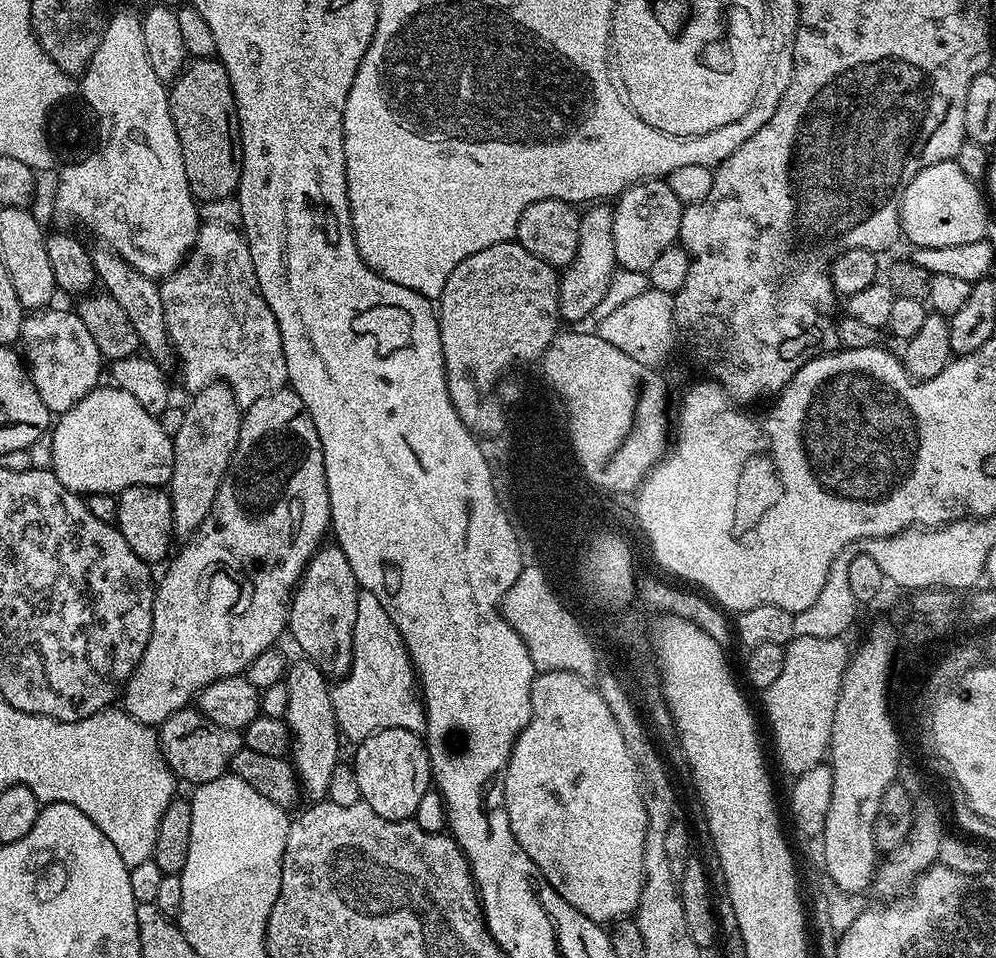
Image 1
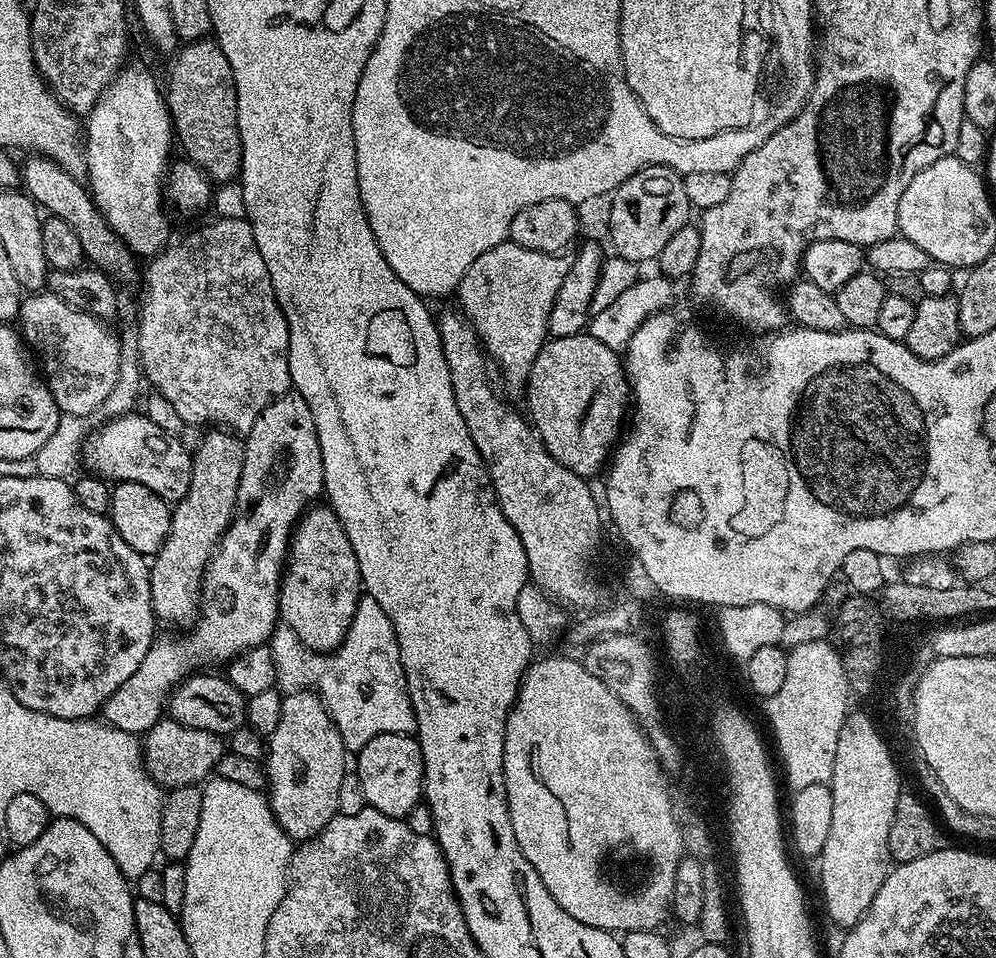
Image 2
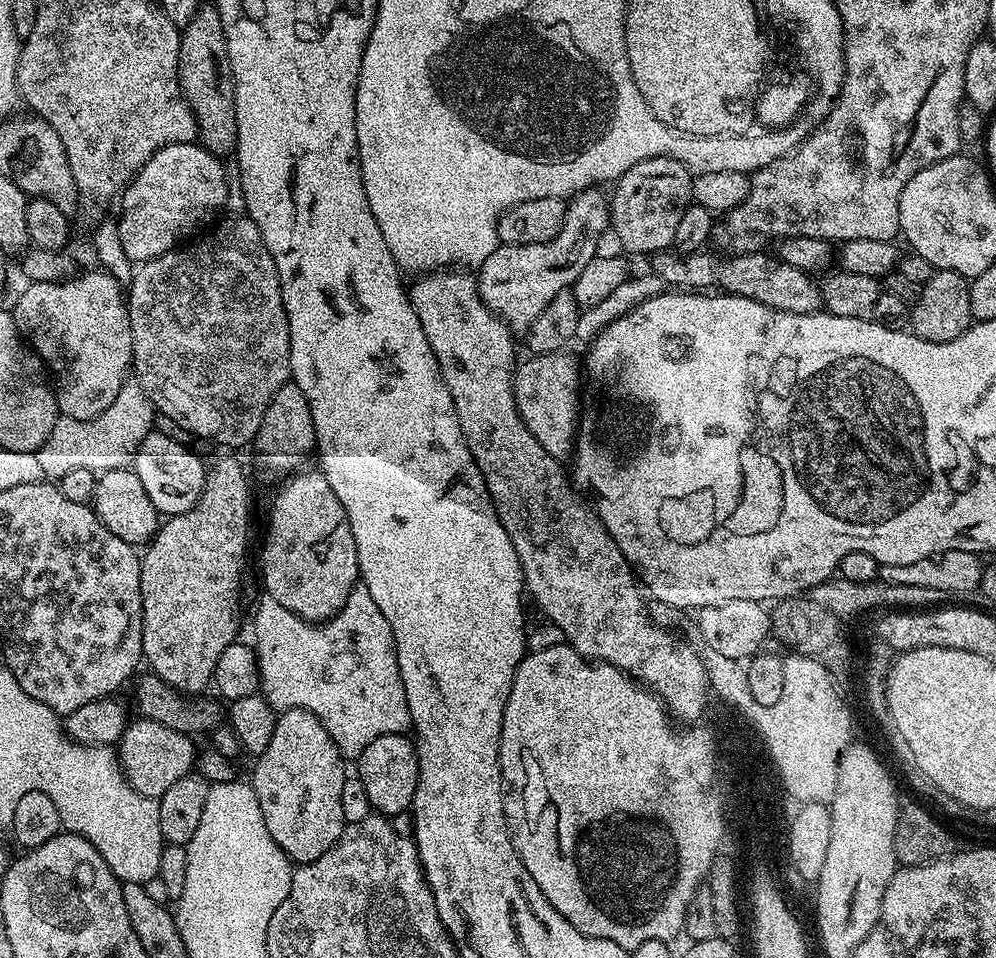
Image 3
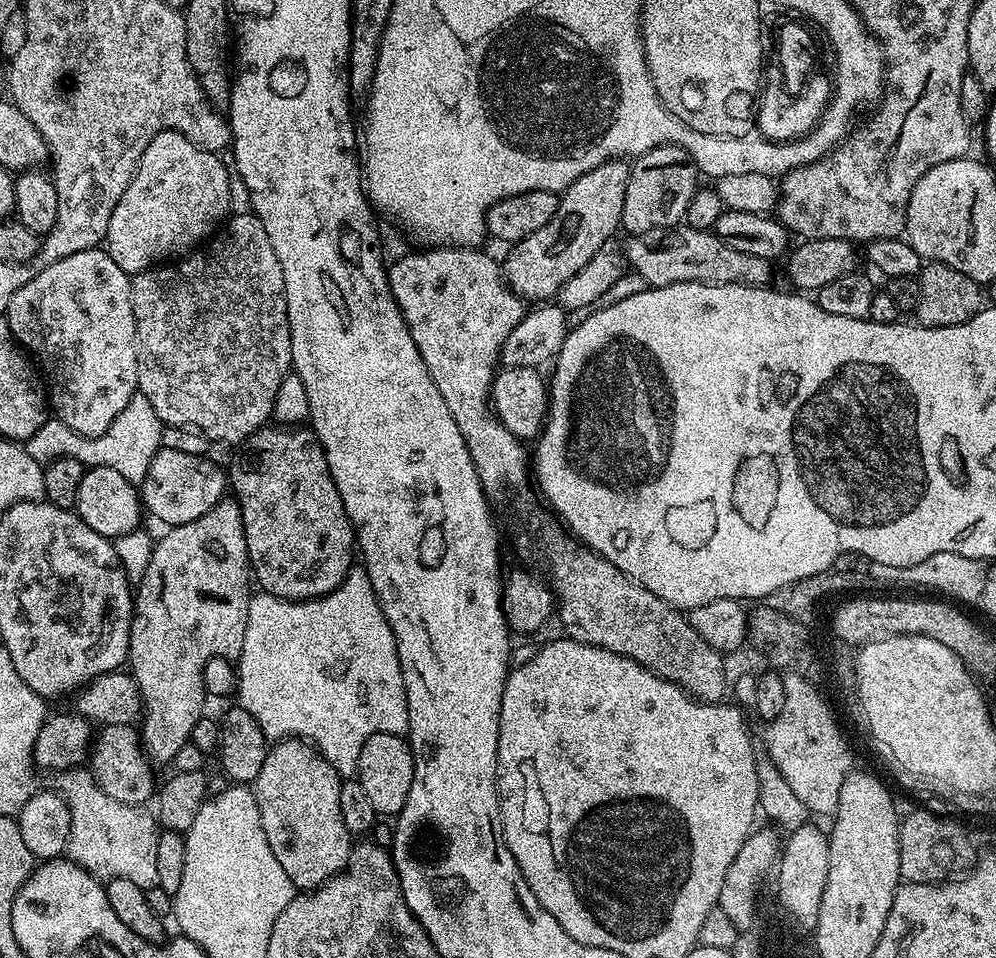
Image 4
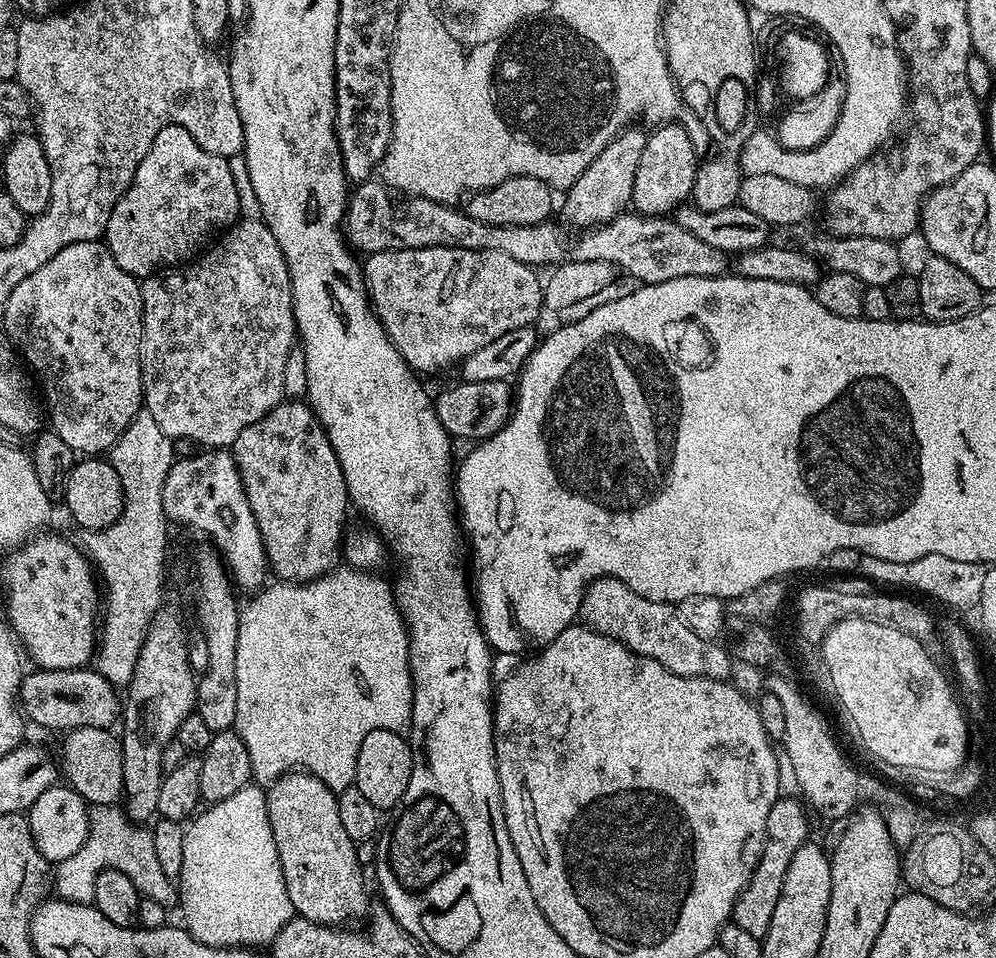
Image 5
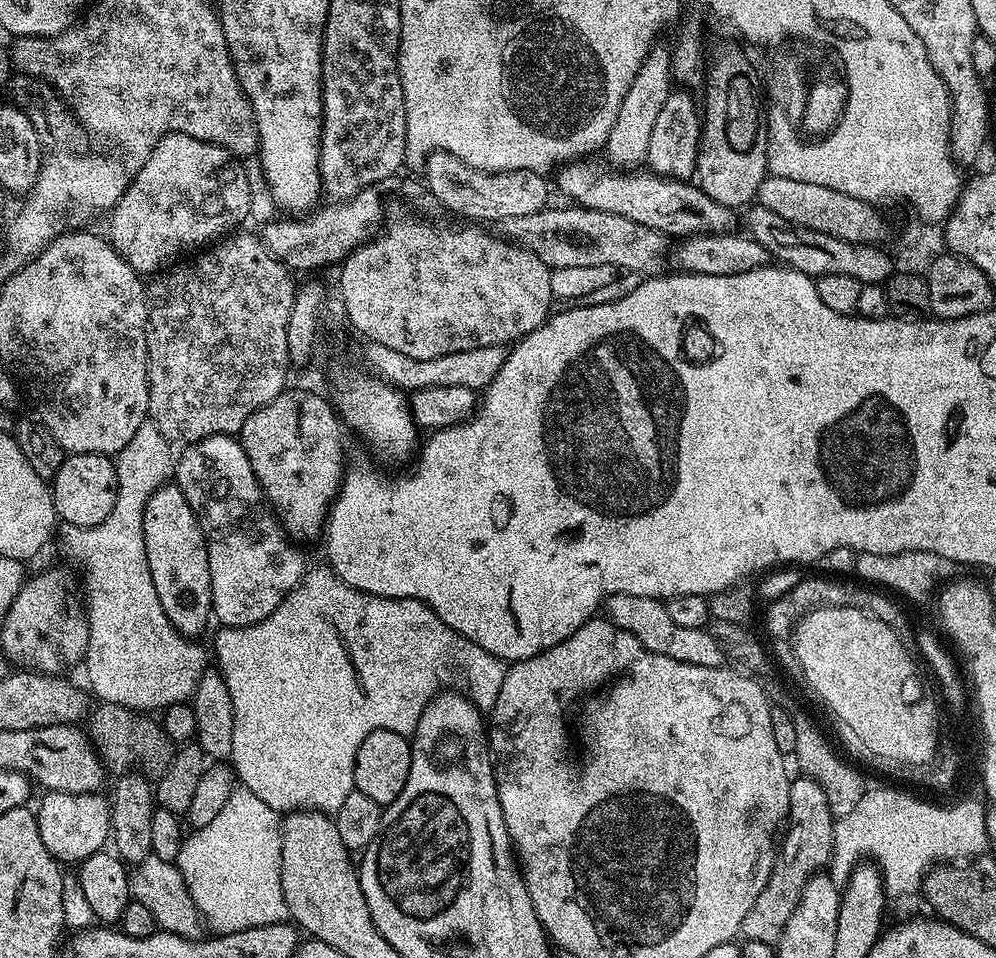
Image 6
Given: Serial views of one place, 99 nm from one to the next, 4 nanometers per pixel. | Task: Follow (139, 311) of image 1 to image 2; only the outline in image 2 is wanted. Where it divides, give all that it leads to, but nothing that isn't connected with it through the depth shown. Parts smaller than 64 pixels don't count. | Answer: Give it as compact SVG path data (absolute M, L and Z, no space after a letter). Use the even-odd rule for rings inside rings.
M39 154L29 155L28 161L22 164L22 188L31 196L33 202L41 209L47 210L51 215L62 218L66 226L78 234L78 242L82 246L85 257L95 267L101 268L109 276L120 280L137 279L138 268L131 264L134 260L134 253L115 232L109 224L104 221L104 215L97 208L96 203L92 201L92 193L81 181L75 180L70 173L58 162L54 162L49 156Z

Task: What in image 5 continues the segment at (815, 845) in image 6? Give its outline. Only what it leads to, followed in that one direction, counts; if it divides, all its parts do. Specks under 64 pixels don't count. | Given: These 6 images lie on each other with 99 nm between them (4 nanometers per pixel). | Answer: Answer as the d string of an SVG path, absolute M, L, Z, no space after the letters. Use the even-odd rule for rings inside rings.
M781 798L774 802L774 806L770 806L770 818L766 818L766 840L758 858L758 866L748 879L748 885L741 890L740 897L734 902L731 923L742 926L742 930L761 938L767 936L770 918L774 918L774 906L778 906L790 858L794 858L794 854L798 854L800 847L809 839L805 805L799 799L796 800Z

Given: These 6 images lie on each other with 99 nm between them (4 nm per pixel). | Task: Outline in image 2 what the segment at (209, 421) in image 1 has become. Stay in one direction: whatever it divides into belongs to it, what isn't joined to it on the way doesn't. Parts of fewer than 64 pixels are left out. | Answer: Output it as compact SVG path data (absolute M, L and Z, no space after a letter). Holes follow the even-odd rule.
M212 428L207 432L193 451L190 486L173 507L170 534L149 567L152 608L161 623L186 626L195 621L204 568L236 508L244 443L235 433L222 428Z

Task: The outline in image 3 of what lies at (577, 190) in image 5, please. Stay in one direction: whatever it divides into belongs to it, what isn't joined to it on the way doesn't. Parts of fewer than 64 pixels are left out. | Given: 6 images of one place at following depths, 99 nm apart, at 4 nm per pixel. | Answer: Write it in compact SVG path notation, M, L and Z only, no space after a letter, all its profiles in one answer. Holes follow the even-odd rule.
M599 187L588 188L585 192L571 197L564 209L562 230L550 238L550 242L514 246L500 244L482 262L476 276L476 285L482 302L500 317L513 333L527 333L528 327L558 298L558 294L569 291L578 274L582 274L586 262L590 262L601 251L600 239L610 228L610 200L603 196Z

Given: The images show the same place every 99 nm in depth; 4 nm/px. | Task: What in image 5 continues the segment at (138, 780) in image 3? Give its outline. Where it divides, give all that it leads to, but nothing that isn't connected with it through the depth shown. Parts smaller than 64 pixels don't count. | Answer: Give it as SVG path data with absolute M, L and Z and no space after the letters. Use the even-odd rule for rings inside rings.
M74 728L67 733L58 751L58 767L67 787L73 788L89 805L121 803L123 788L123 750L121 741L106 728Z

